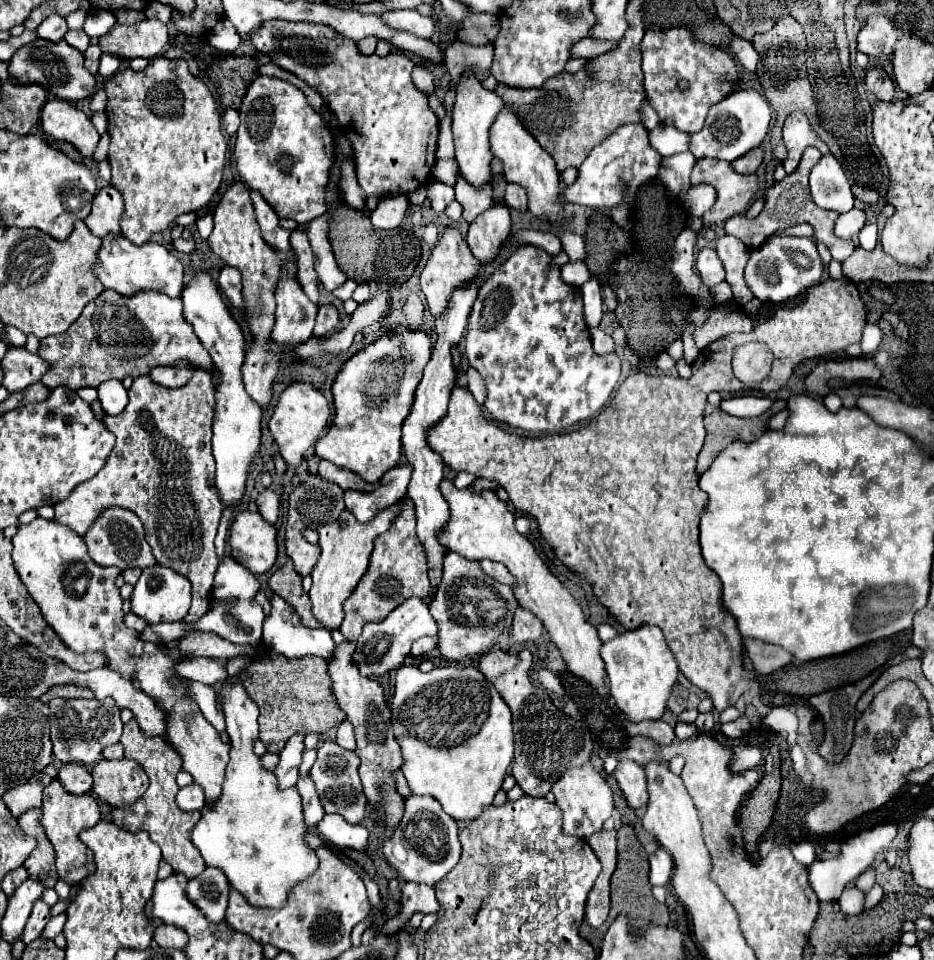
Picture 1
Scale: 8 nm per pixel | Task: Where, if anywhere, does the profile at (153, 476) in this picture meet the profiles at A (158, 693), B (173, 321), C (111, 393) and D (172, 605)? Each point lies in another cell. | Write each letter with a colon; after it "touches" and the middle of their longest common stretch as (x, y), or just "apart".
A: touches (68, 527)
B: touches (205, 370)
C: touches (123, 409)
D: touches (187, 578)

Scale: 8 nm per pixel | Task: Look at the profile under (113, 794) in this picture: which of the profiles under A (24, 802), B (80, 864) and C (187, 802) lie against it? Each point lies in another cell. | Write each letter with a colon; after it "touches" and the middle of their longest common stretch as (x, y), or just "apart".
A: apart
B: touches (94, 797)
C: apart

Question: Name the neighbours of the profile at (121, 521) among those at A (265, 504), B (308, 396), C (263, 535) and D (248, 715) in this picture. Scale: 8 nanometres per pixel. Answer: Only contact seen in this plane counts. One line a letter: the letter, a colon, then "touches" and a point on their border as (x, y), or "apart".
A: apart
B: apart
C: apart
D: apart

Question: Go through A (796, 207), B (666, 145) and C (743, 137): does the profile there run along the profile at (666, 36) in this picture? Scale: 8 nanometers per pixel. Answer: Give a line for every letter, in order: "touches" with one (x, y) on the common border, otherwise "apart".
A: apart
B: touches (676, 127)
C: touches (707, 113)

